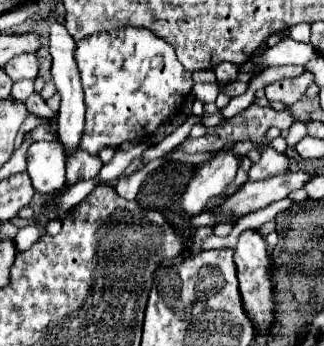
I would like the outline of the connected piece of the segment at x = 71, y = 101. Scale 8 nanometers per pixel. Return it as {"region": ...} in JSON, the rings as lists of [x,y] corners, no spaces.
{"region":[[[52,23],[52,27],[50,27],[52,77],[54,77],[56,89],[62,97],[62,105],[58,111],[58,137],[68,155],[80,147],[80,135],[84,131],[84,95],[82,95],[82,85],[80,85],[80,73],[78,73],[76,59],[74,59],[74,47],[76,47],[76,41],[70,37],[66,27],[60,23]]]}

